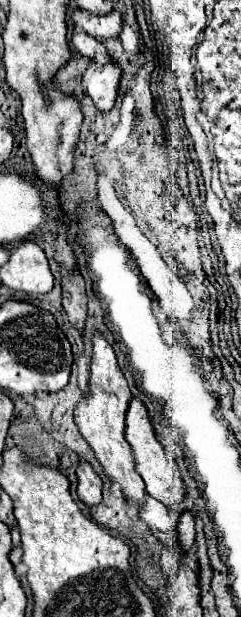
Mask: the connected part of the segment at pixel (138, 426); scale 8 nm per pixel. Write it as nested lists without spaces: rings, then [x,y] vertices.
[[[133,398],[131,404],[129,404],[129,410],[127,410],[127,428],[125,428],[125,436],[127,436],[127,442],[131,444],[133,448],[133,454],[135,454],[135,460],[137,460],[137,472],[141,474],[145,486],[147,486],[147,494],[156,500],[163,503],[168,510],[175,505],[179,504],[185,496],[185,484],[181,480],[181,474],[177,470],[177,464],[167,458],[163,446],[159,444],[159,440],[155,438],[155,432],[149,424],[149,416],[147,416],[147,408],[143,406],[141,400]]]

